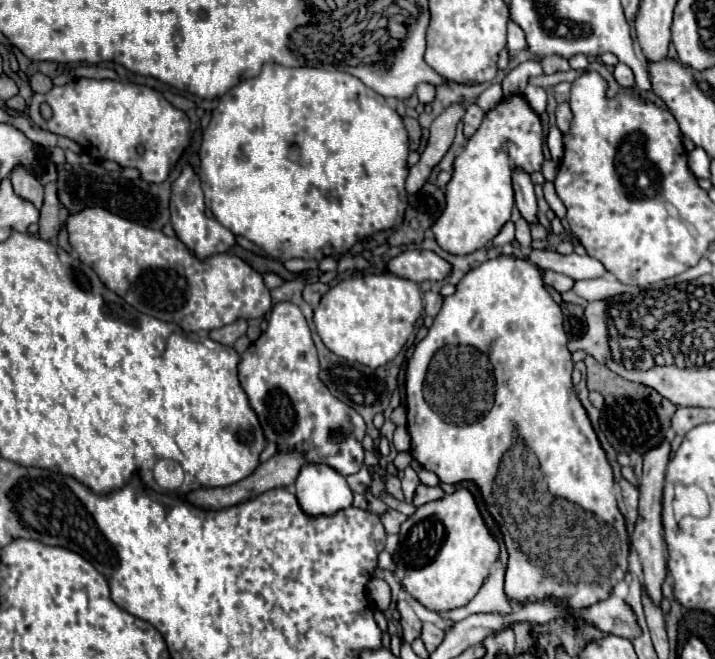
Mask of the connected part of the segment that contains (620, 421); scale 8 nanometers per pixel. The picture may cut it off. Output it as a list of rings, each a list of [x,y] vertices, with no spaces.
[[[586,357],[584,363],[588,369],[588,389],[598,391],[606,401],[600,415],[600,429],[610,441],[610,445],[618,453],[626,453],[626,455],[630,453],[644,455],[650,449],[662,445],[662,441],[666,441],[666,431],[670,427],[670,419],[676,411],[676,405],[672,405],[652,387],[624,381],[620,375],[610,371],[606,365],[598,363],[594,357]]]

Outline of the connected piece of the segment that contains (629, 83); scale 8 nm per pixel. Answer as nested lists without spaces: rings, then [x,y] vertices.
[[[618,63],[618,65],[616,65],[614,77],[616,77],[618,85],[624,87],[624,89],[626,89],[626,87],[636,87],[636,83],[634,83],[634,73],[632,73],[632,69],[630,69],[628,65],[624,65],[624,63]]]

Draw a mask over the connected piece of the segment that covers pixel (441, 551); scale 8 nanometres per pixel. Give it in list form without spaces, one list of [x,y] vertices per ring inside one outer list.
[[[460,487],[442,499],[418,507],[416,513],[402,523],[400,543],[394,551],[394,565],[402,585],[416,601],[420,601],[426,609],[432,611],[448,611],[466,605],[478,593],[478,589],[490,573],[490,567],[496,563],[498,553],[500,545],[486,527],[474,495],[466,487]]]

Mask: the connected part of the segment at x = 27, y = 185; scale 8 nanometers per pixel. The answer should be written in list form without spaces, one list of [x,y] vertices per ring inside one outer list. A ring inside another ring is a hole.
[[[14,167],[12,173],[10,173],[10,181],[16,189],[16,195],[32,201],[36,207],[42,207],[42,201],[44,201],[44,187],[42,183],[36,179],[34,171],[28,169],[28,167]]]

